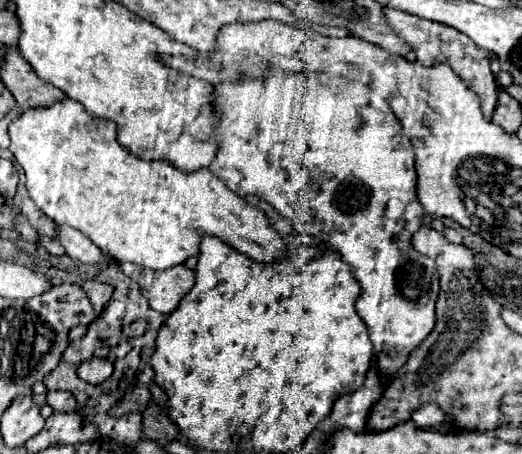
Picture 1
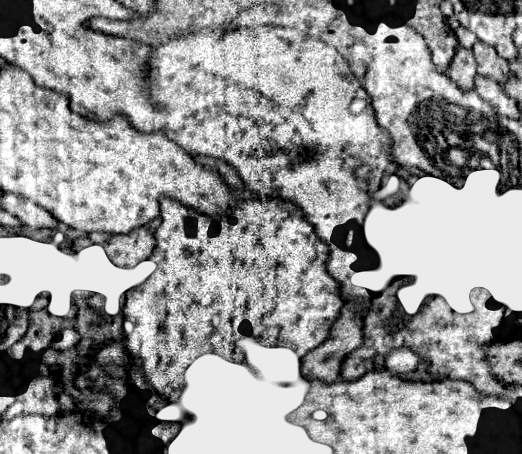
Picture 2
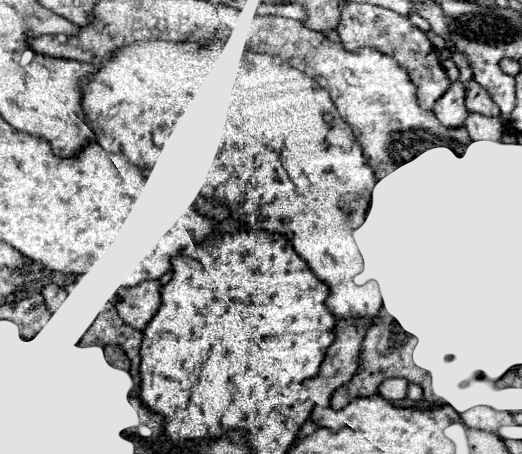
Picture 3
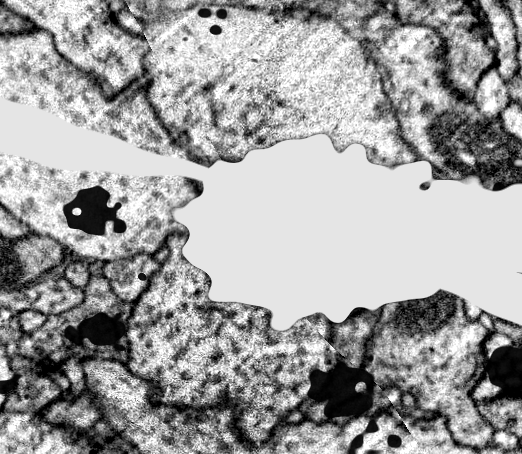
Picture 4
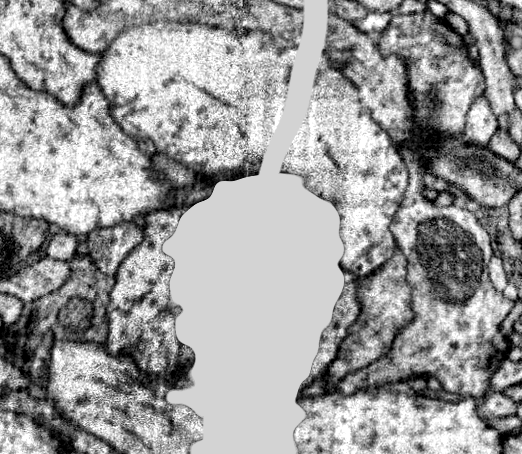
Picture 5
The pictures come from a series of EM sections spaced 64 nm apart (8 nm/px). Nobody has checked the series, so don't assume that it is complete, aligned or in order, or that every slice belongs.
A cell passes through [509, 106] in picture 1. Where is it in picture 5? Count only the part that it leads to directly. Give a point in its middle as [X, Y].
[481, 123]

